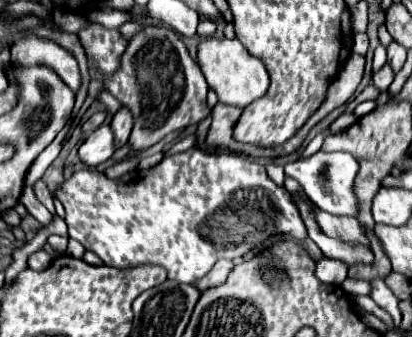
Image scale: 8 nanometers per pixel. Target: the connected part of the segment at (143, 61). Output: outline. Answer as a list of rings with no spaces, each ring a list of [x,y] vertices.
[[[145,27],[145,31],[137,33],[123,53],[121,69],[107,79],[105,89],[133,115],[133,129],[127,143],[135,151],[155,145],[175,129],[197,125],[211,113],[205,103],[209,91],[205,77],[179,35],[171,29]]]

